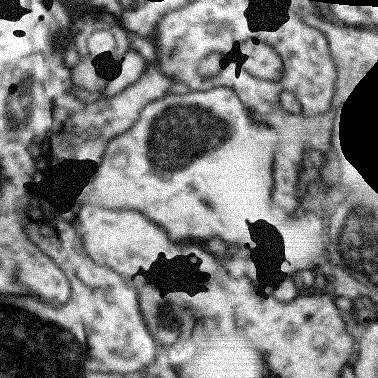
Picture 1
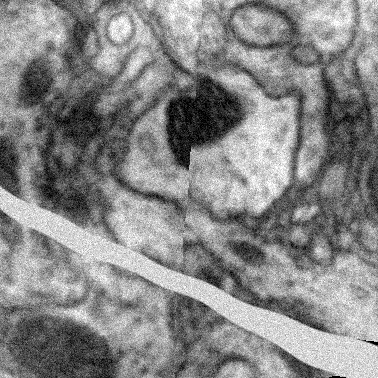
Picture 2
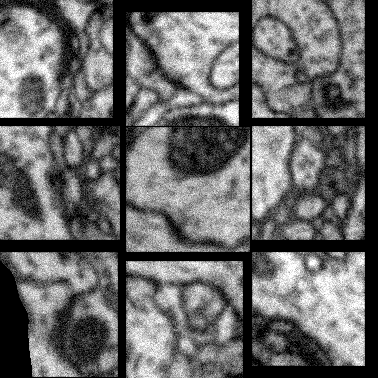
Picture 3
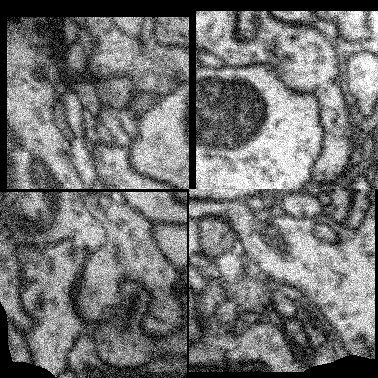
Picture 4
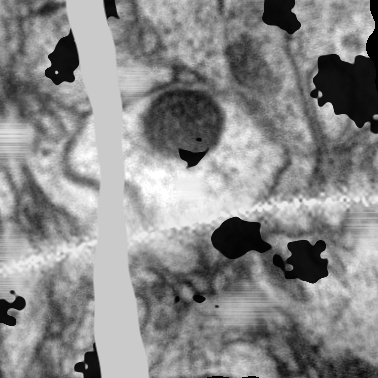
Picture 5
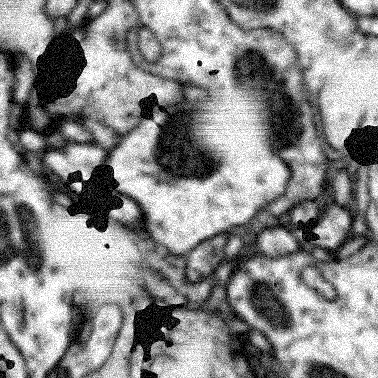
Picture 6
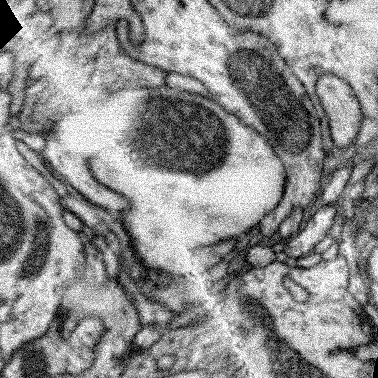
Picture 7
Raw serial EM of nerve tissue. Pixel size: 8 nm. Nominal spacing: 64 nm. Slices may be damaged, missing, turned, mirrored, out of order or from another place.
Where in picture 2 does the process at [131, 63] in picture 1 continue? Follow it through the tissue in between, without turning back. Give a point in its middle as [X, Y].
[134, 67]

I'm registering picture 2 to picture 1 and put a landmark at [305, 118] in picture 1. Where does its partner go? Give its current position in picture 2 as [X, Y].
[325, 64]

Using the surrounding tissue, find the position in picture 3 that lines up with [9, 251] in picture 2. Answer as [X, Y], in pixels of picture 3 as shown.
[30, 222]

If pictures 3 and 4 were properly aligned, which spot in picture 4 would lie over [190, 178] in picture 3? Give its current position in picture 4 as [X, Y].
[211, 148]

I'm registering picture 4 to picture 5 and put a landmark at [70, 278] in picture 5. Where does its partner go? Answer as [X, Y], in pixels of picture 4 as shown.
[108, 262]

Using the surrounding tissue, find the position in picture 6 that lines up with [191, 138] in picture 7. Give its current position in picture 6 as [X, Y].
[201, 150]

